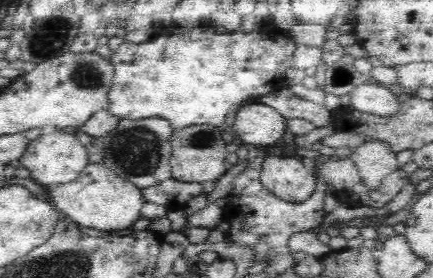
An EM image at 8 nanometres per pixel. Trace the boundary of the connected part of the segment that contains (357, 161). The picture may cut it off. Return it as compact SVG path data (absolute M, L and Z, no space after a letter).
M363 143L352 150L350 161L369 191L376 191L398 169L396 156L383 143Z

